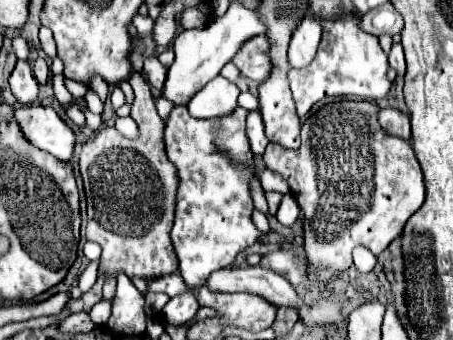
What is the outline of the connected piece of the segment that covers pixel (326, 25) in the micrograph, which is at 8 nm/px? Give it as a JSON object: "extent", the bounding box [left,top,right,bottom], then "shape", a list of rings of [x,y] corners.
{"extent":[287,16,393,122],"shape":[[[345,16],[345,20],[321,20],[321,18],[317,18],[321,22],[321,26],[323,26],[323,40],[319,44],[317,56],[313,58],[313,64],[309,64],[309,68],[293,70],[293,72],[287,74],[291,92],[293,92],[293,100],[297,104],[297,114],[299,114],[299,118],[303,122],[307,120],[307,114],[309,114],[311,106],[317,104],[323,98],[349,96],[349,98],[363,100],[363,98],[387,98],[389,96],[389,92],[393,88],[393,82],[387,78],[387,70],[389,70],[387,54],[381,50],[377,36],[365,34],[357,26],[357,18],[359,16]]]}

